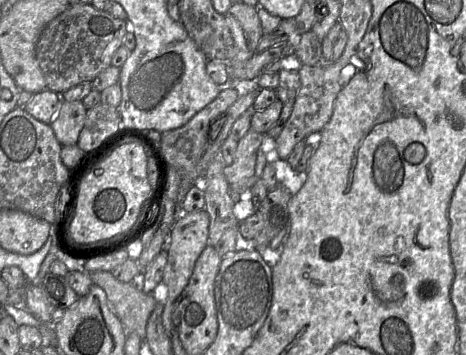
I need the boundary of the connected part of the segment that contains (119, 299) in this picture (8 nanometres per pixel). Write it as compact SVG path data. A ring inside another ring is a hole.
M88 272L92 283L105 291L111 309L127 333L136 333L142 339L145 339L148 319L158 303L151 293L142 290L144 274L140 273L133 282L121 282L112 272Z

